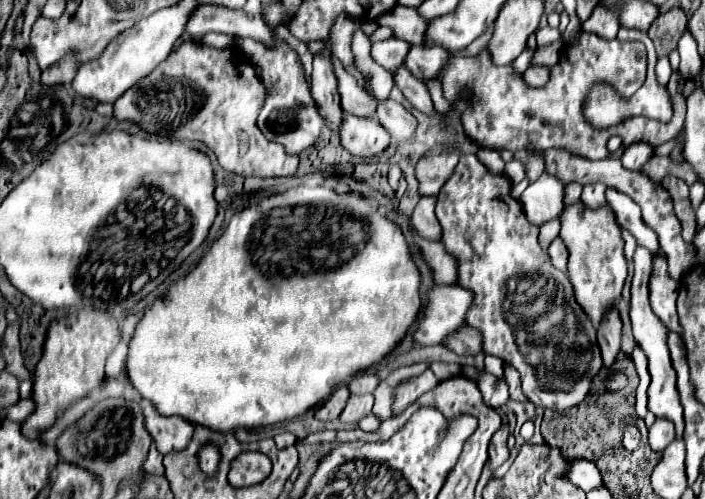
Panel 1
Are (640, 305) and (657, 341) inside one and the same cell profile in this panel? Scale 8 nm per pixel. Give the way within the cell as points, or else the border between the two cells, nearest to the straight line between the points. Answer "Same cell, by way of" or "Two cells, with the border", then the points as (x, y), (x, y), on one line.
Same cell, by way of (647, 323)

